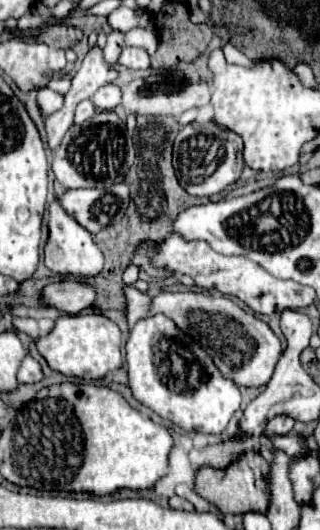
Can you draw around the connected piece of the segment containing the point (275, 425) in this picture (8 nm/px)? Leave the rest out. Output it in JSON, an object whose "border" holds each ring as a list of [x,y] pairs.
{"border":[[[273,417],[273,421],[267,423],[263,435],[273,437],[273,435],[287,435],[293,429],[295,421],[289,421],[289,417]]]}

